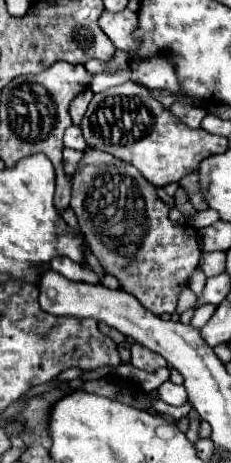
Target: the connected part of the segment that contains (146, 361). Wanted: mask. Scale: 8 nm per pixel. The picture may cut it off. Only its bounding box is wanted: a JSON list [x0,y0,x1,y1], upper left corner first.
[130,344,168,372]

